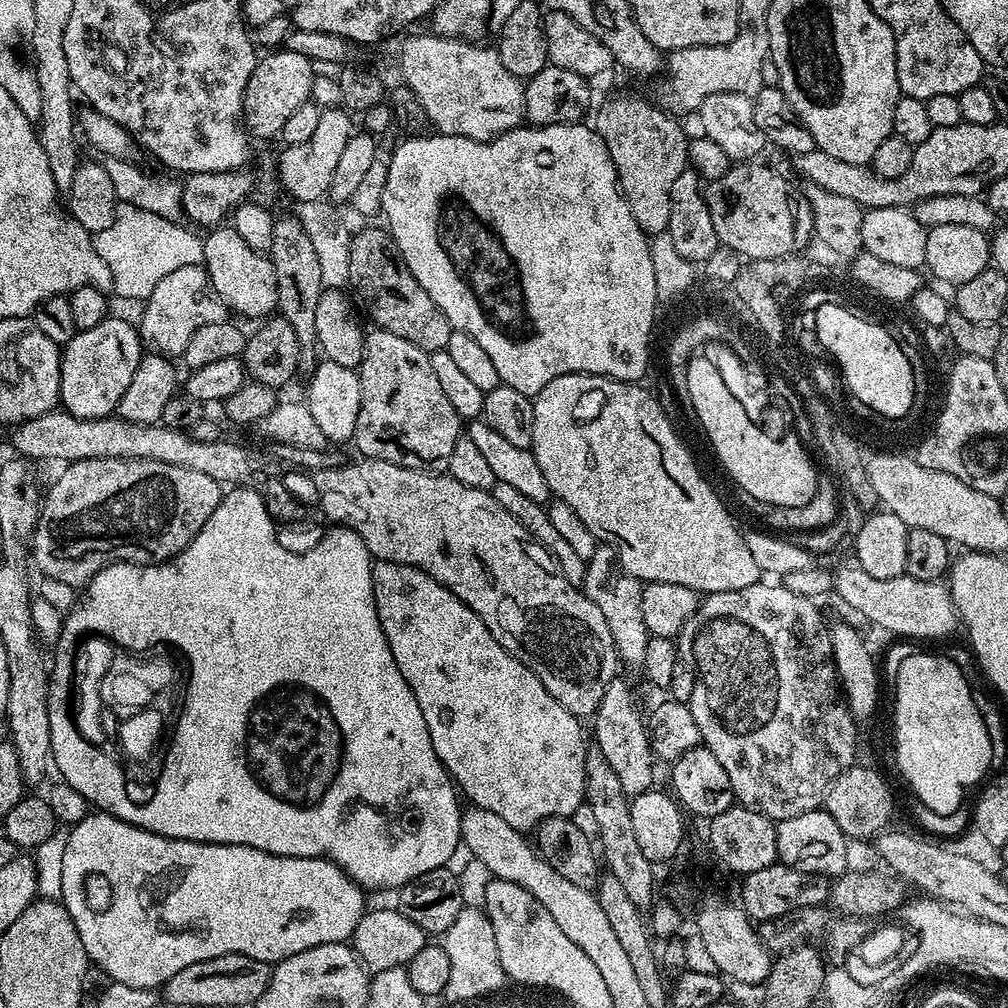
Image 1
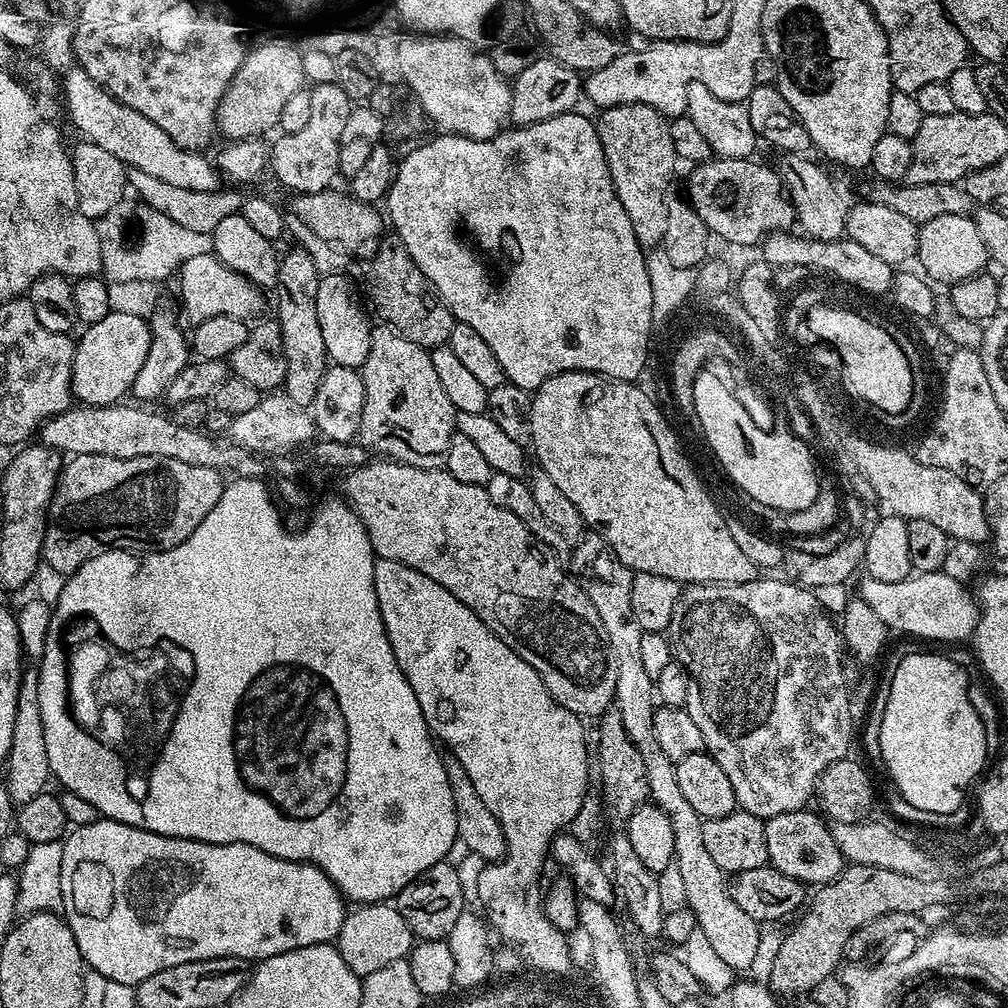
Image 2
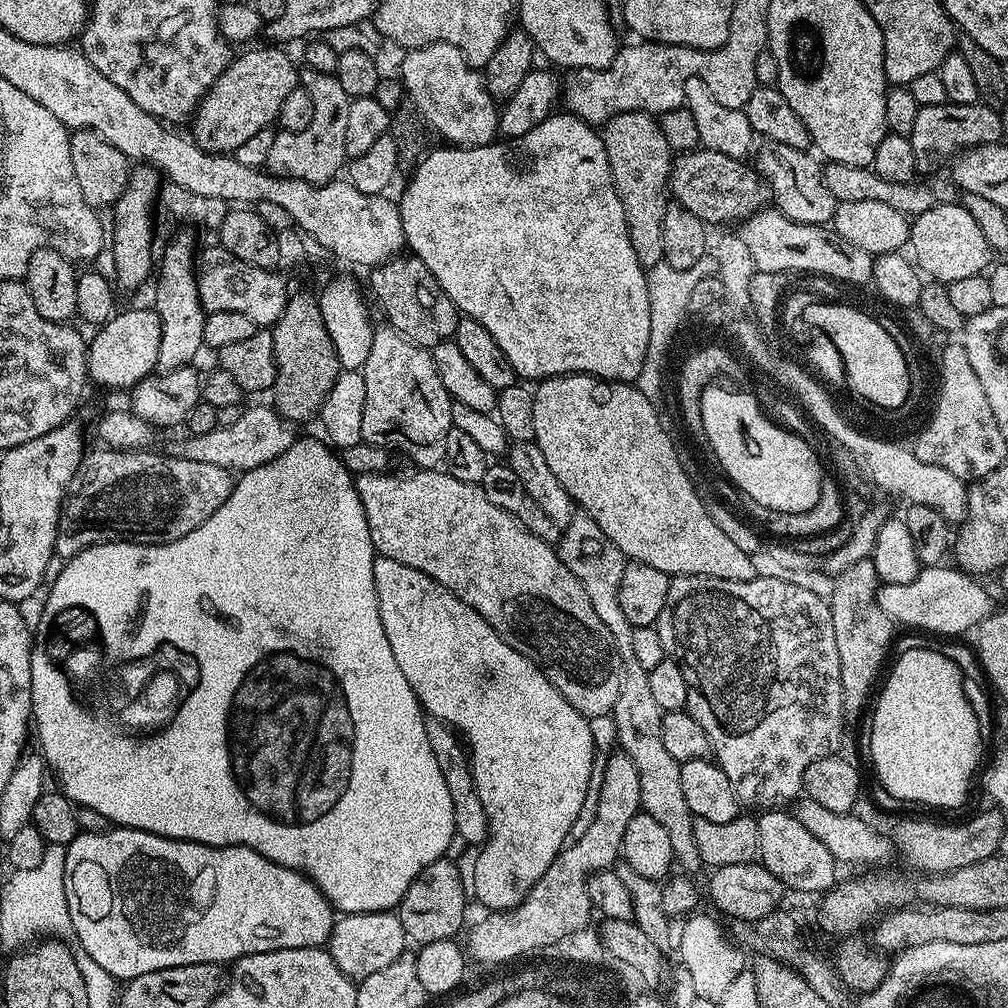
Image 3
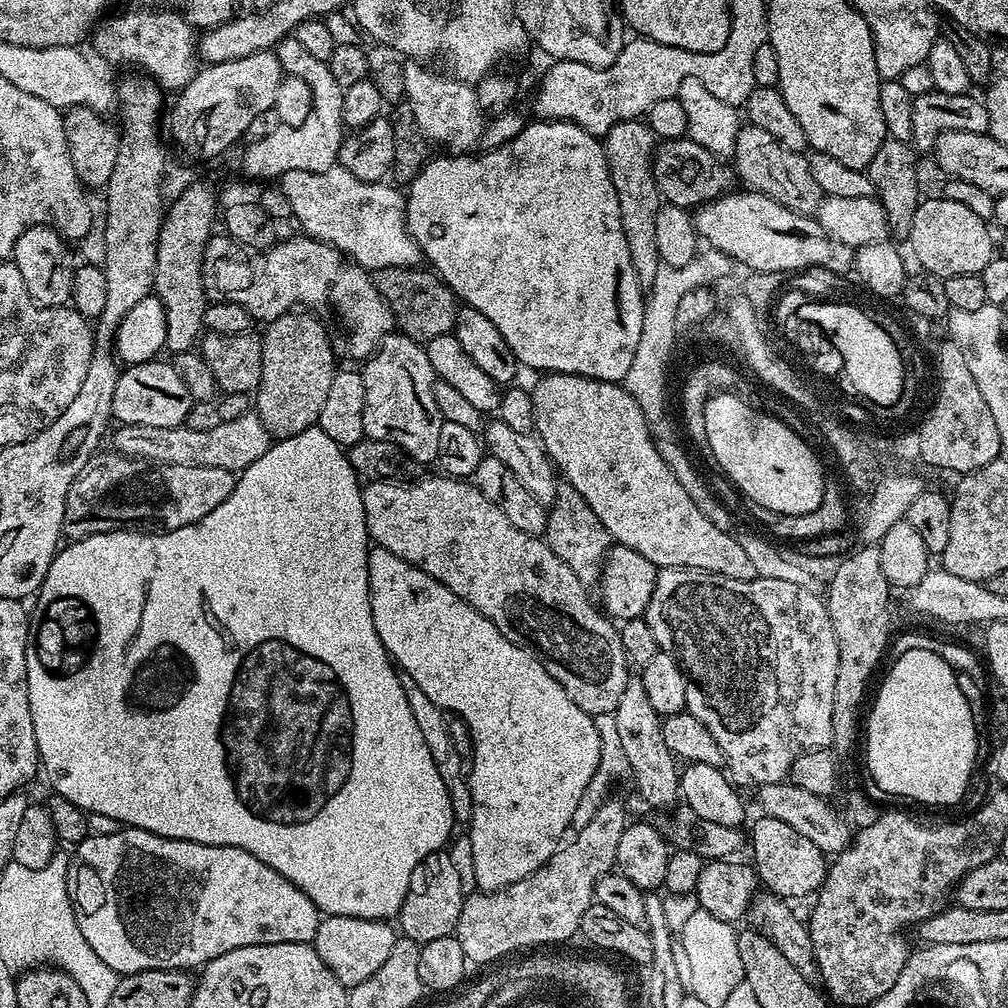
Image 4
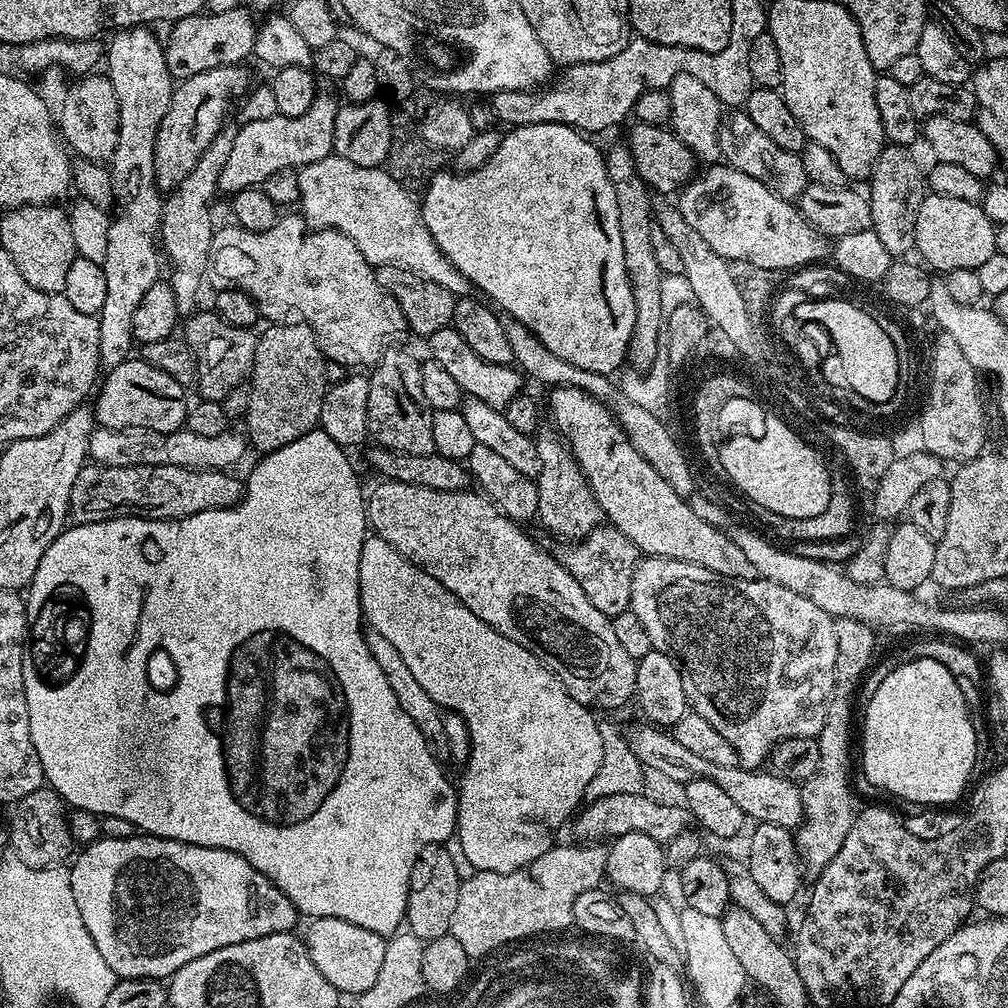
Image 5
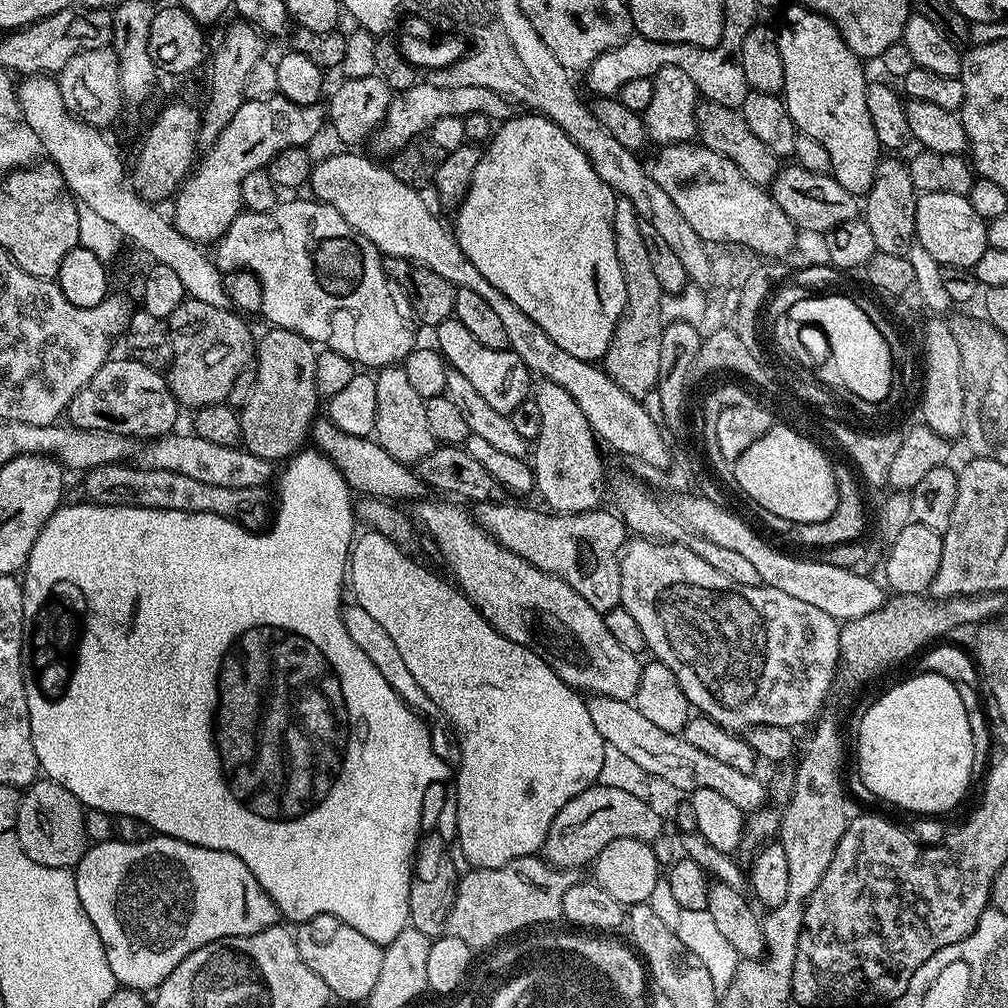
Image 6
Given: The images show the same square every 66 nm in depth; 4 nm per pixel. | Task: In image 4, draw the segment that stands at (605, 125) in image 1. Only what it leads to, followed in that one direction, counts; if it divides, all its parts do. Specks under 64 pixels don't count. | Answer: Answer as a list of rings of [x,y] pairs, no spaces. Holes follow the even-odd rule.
[[[637,118],[618,122],[602,137],[602,143],[608,173],[614,182],[614,194],[618,194],[618,210],[634,274],[638,274],[641,285],[651,286],[662,266],[654,231],[654,218],[658,218],[662,197],[656,179],[652,176],[652,153],[658,143],[658,137],[649,130],[643,119]]]

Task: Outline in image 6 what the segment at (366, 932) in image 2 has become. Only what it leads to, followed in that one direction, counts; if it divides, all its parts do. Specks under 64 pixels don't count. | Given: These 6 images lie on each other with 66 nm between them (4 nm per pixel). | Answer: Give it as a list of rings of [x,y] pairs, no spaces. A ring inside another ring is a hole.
[[[340,924],[325,940],[315,940],[311,927],[304,926],[301,932],[295,933],[298,954],[302,954],[302,962],[326,982],[329,993],[340,1000],[367,1001],[370,990],[374,990],[374,982],[378,982],[378,974],[382,974],[382,958],[384,949],[379,944],[370,942],[366,934],[358,934],[350,926]]]

